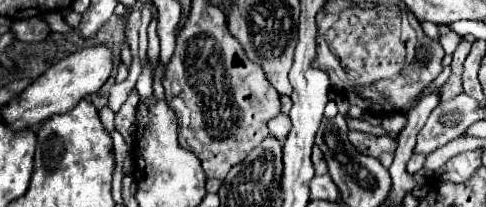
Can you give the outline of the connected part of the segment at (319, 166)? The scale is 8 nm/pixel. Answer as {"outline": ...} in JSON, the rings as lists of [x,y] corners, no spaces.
{"outline":[[[313,146],[313,168],[315,168],[315,174],[327,174],[327,162],[323,158],[323,152]]]}

